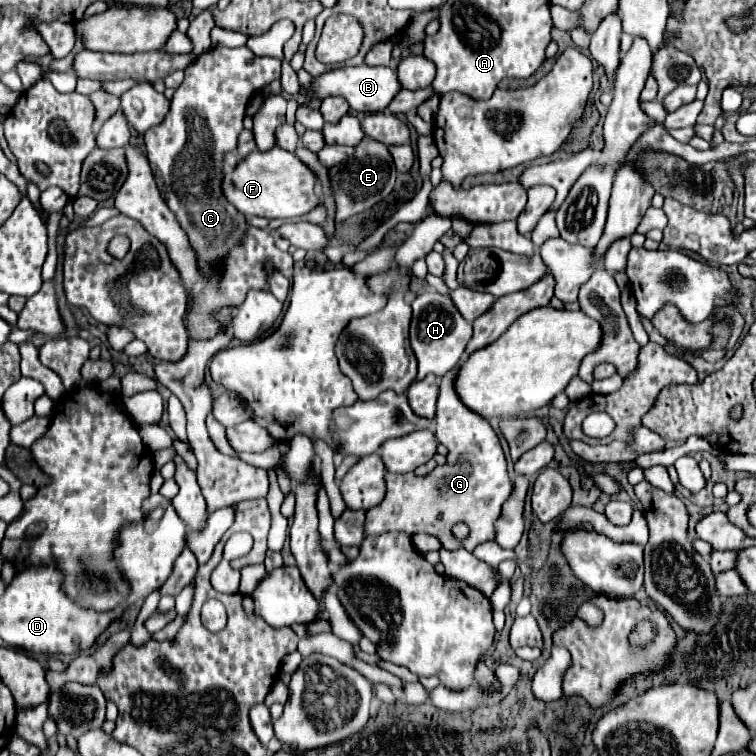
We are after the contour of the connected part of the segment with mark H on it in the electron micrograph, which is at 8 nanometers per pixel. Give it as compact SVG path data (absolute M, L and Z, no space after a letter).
M426 291L418 295L412 303L412 323L410 323L410 343L418 359L418 379L434 373L442 377L452 369L462 357L468 341L472 337L472 325L460 315L450 295L440 295L436 291Z

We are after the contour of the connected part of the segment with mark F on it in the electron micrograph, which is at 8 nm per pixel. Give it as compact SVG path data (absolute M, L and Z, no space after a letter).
M282 147L270 149L268 153L254 151L242 159L230 179L224 179L224 195L240 213L258 215L266 219L290 219L310 213L320 205L320 197L314 193L316 175L304 165L294 153Z

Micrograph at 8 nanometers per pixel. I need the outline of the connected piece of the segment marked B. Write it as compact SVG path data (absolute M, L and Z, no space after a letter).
M360 65L360 67L344 67L344 69L332 69L320 77L314 79L314 83L308 87L308 95L298 95L298 105L312 101L314 97L328 97L328 95L342 95L350 103L350 107L356 113L378 113L378 111L364 111L364 109L380 109L384 111L390 101L402 91L402 85L396 77L396 69L390 67L370 67L370 65Z

